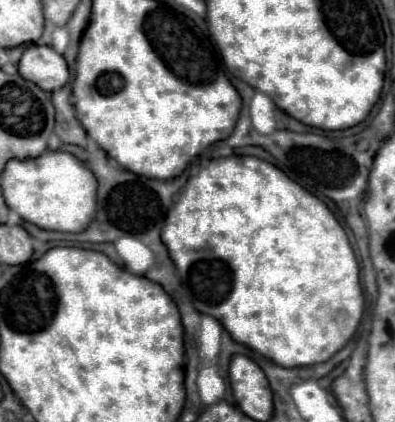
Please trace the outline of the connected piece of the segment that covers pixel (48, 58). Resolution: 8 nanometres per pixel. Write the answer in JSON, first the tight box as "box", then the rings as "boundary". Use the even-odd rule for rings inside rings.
{"box":[18,44,70,92],"boundary":[[[38,44],[26,48],[18,62],[18,72],[46,92],[62,88],[70,76],[66,60],[54,48]]]}

